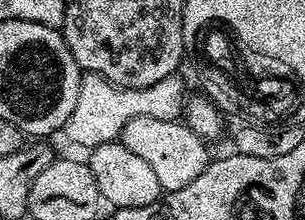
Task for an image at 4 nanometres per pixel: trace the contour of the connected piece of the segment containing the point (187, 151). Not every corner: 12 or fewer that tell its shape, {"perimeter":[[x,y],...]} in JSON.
{"perimeter":[[135,117],[119,140],[151,165],[162,192],[211,162],[183,121]]}

